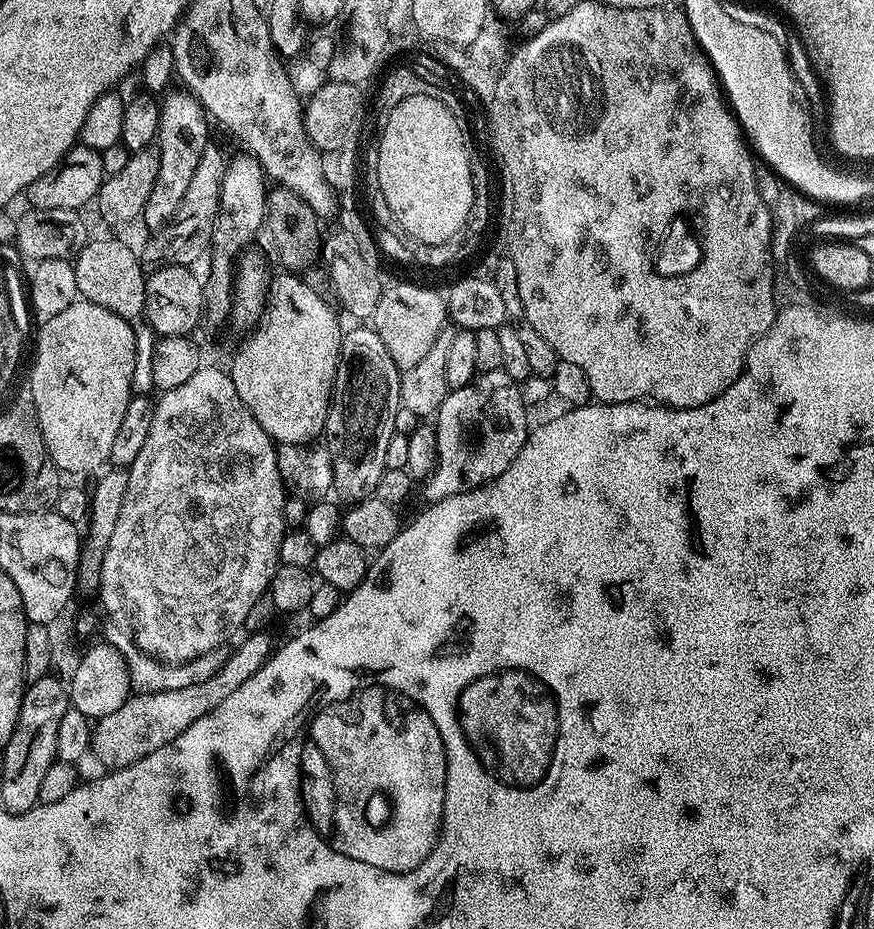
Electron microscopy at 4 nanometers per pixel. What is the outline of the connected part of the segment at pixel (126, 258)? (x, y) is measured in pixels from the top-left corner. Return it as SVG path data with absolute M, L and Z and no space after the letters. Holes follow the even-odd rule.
M89 239L84 249L74 258L74 278L77 293L91 304L102 306L129 322L135 321L143 313L146 268L141 257L137 253L135 256L122 241ZM96 272L104 275L101 289L96 288Z

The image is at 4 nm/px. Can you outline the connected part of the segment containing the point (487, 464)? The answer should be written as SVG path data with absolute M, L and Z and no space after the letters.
M481 372L473 375L469 384L461 388L453 387L442 402L440 411L434 420L436 441L440 451L440 461L430 478L433 501L442 500L459 492L472 492L475 488L485 487L494 478L503 477L510 462L522 450L530 431L530 412L524 409L524 400L520 397L521 385L510 374L499 372Z

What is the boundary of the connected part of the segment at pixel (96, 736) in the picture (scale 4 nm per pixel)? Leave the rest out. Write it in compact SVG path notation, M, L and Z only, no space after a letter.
M184 688L170 689L168 692L130 695L128 700L122 703L122 706L119 706L114 713L106 714L95 721L92 730L91 755L93 757L96 755L105 764L105 769L117 770L130 766L142 758L151 757L154 754L154 750L159 748L167 749L174 742L174 738L178 738L178 734L182 734L182 730L194 726L194 722L198 722L198 718L206 715L203 707L195 708L192 705L192 694L194 694L192 688Z

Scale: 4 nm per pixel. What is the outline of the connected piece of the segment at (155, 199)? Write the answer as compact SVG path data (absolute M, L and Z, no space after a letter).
M169 91L160 100L158 151L161 169L158 171L158 178L154 181L154 188L150 192L142 215L142 224L145 224L148 230L161 228L163 224L171 220L178 208L178 202L182 202L182 198L186 195L186 190L190 186L190 178L194 178L194 170L198 170L198 162L210 142L210 136L208 136L210 120L203 105L191 92L179 91Z

